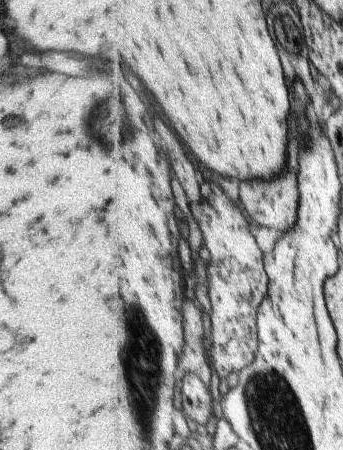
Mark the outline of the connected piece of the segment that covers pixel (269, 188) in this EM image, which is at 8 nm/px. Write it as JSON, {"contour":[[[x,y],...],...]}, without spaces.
{"contour":[[[293,153],[286,169],[277,179],[265,181],[264,179],[250,179],[242,182],[242,202],[245,211],[261,226],[274,228],[280,232],[292,231],[297,225],[301,192],[299,189],[298,156]]]}

